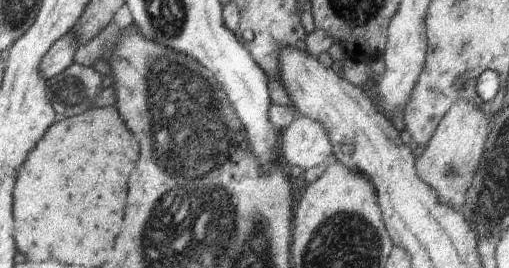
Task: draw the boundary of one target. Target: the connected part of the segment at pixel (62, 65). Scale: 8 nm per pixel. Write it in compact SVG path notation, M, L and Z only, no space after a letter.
M71 31L65 34L50 46L40 62L39 73L46 80L54 76L60 76L66 68L74 63L74 54L78 47L80 47L80 44Z

